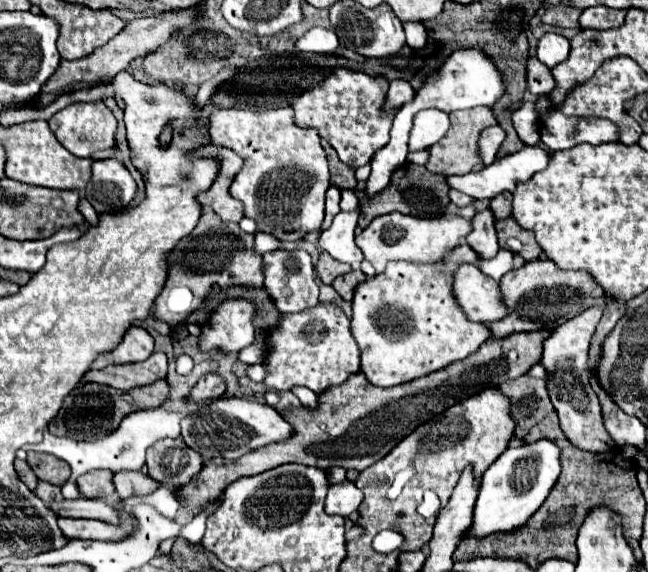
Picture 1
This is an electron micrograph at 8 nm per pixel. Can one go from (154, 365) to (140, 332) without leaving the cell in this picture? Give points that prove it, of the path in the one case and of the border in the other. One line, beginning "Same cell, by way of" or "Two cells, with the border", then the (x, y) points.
Two cells, with the border (91, 368), (93, 370), (102, 370), (108, 365), (144, 362), (155, 351)

